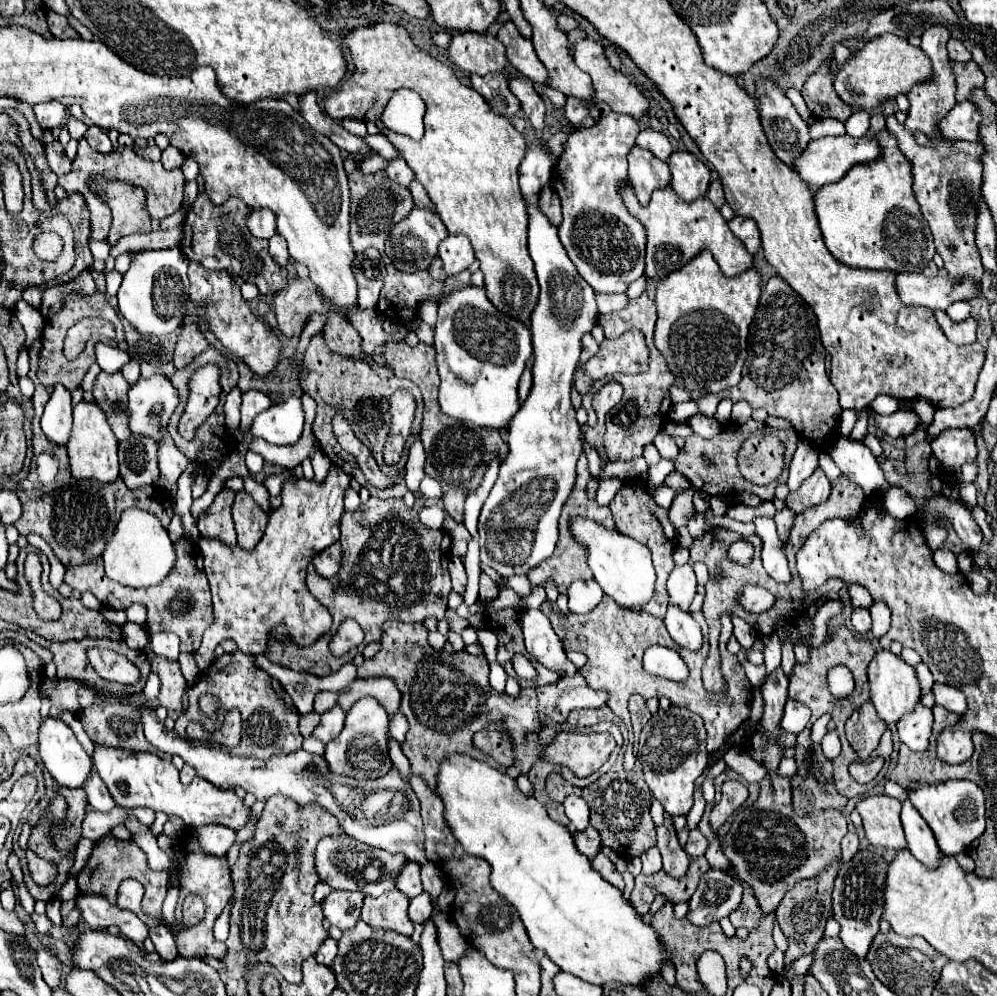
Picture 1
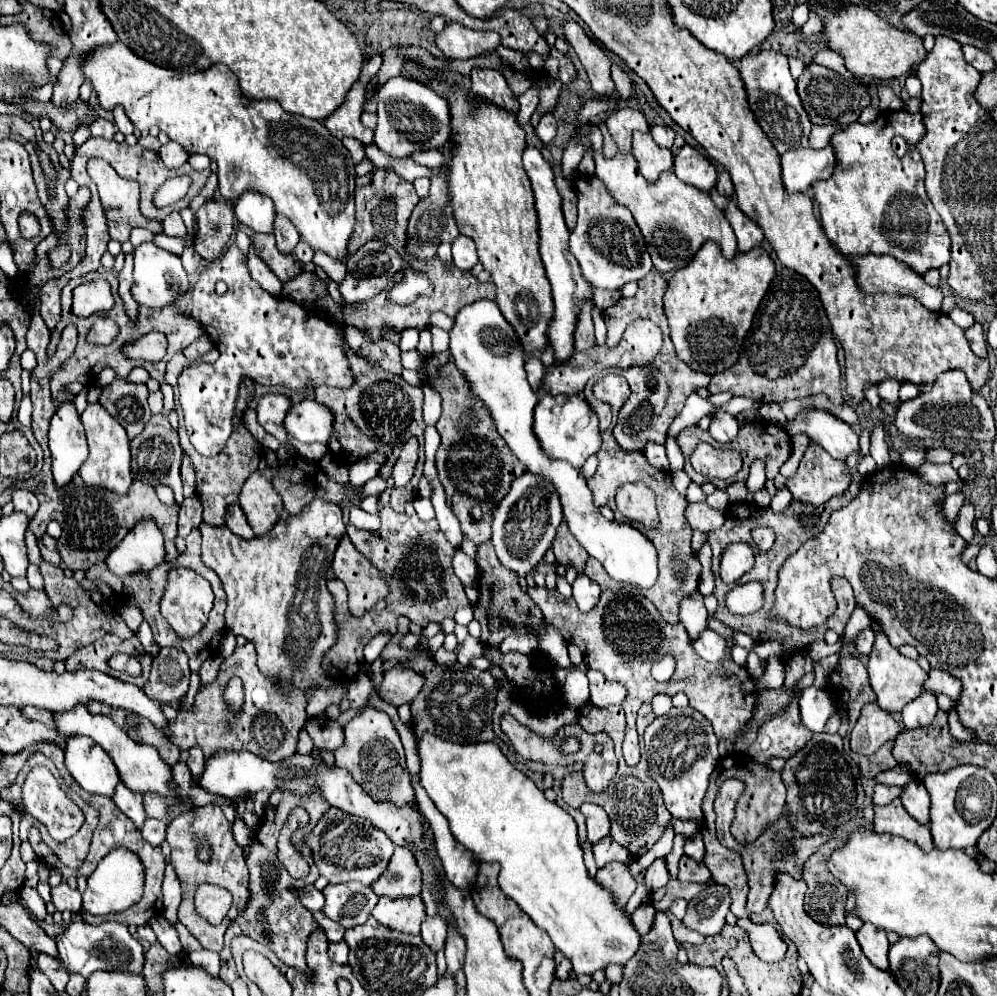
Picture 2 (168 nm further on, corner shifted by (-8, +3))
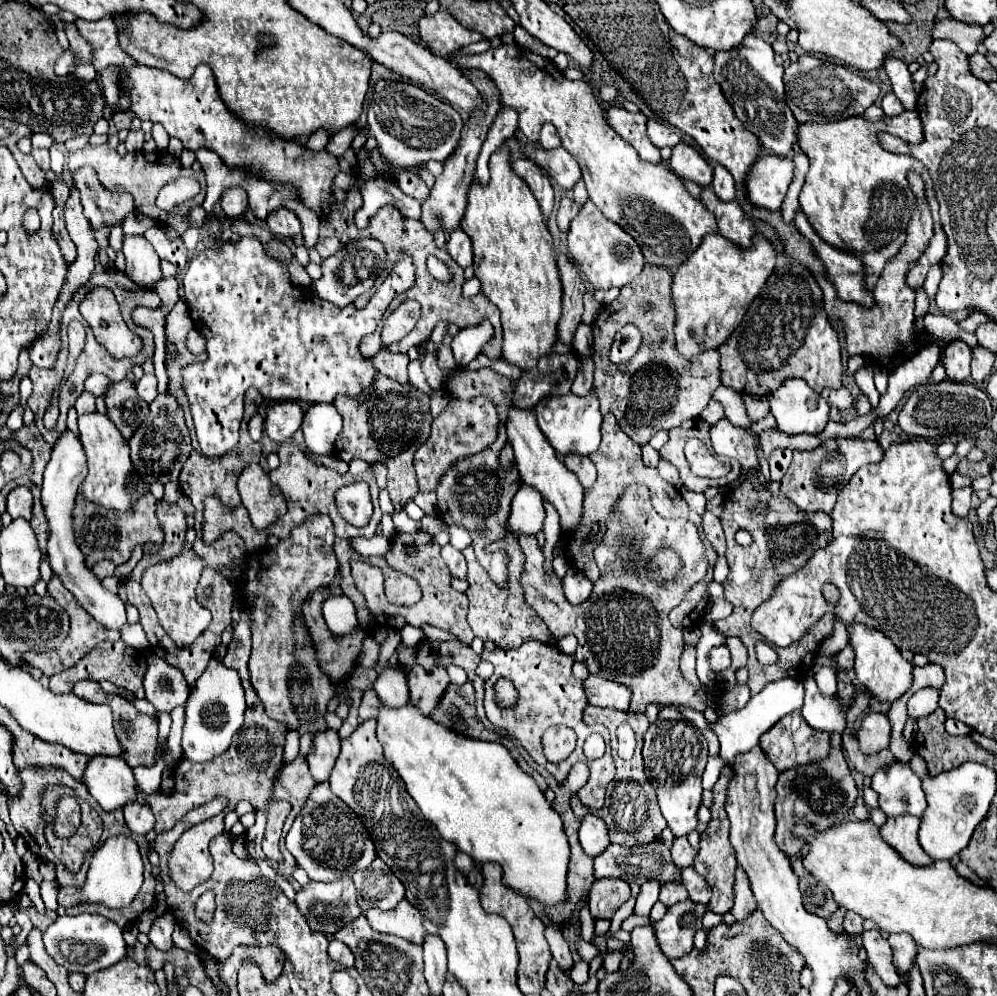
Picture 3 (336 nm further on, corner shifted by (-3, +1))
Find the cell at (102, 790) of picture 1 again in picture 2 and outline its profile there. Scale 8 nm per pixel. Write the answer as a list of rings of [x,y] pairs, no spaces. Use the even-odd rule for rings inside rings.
[[[116,786],[116,794],[112,796],[112,800],[116,802],[118,810],[122,810],[138,828],[142,826],[142,822],[146,820],[144,808],[142,808],[142,796],[134,794],[132,790],[128,790],[126,786]]]

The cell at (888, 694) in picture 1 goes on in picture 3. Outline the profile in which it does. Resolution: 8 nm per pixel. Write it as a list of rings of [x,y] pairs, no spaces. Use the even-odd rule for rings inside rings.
[[[849,624],[849,644],[855,652],[855,676],[859,684],[867,686],[867,690],[879,698],[879,702],[895,702],[899,696],[903,696],[911,686],[911,672],[913,666],[901,656],[897,646],[883,636],[883,632],[875,628],[867,628],[865,624]]]

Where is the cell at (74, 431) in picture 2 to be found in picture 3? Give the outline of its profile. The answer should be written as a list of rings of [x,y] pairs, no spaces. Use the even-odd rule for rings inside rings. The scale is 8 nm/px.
[[[67,430],[63,436],[57,440],[53,448],[53,456],[45,468],[43,474],[43,492],[41,492],[41,504],[45,508],[47,524],[49,524],[49,540],[47,540],[47,562],[63,582],[67,590],[77,598],[77,602],[95,618],[99,624],[103,624],[109,630],[121,630],[127,624],[127,612],[125,612],[125,602],[117,596],[107,592],[99,578],[85,566],[83,552],[79,550],[75,542],[75,530],[73,530],[73,506],[75,506],[75,496],[79,492],[79,486],[83,478],[87,476],[87,462],[85,462],[85,452],[81,448],[79,438]]]

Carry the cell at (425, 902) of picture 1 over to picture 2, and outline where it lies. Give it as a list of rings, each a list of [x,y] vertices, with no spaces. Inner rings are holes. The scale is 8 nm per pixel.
[[[436,914],[436,916],[426,916],[422,922],[422,934],[424,942],[436,952],[444,948],[444,938],[446,938],[446,922]]]

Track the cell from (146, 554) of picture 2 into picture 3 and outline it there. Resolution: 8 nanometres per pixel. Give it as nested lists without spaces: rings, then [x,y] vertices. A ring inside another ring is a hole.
[[[101,560],[101,562],[97,562],[97,564],[91,566],[91,572],[93,572],[99,580],[105,578],[105,576],[113,576],[113,570],[115,570],[115,566],[113,566],[109,560]]]

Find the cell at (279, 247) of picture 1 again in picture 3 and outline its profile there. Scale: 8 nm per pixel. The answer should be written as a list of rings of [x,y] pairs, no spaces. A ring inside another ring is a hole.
[[[279,208],[279,210],[271,212],[267,216],[267,224],[273,234],[281,234],[281,236],[293,236],[293,234],[301,232],[299,218],[295,216],[295,212],[291,212],[287,208]]]

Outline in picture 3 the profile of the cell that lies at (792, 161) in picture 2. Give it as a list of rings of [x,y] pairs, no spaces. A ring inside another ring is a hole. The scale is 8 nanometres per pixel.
[[[761,154],[745,178],[745,198],[749,204],[757,208],[775,212],[781,208],[791,180],[793,180],[791,160]]]

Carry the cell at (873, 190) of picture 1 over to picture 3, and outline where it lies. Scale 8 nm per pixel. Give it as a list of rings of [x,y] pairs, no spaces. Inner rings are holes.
[[[909,110],[895,118],[885,116],[875,124],[863,116],[853,116],[833,124],[801,124],[795,152],[809,158],[809,172],[799,194],[799,204],[809,224],[827,244],[839,250],[849,250],[863,260],[865,288],[873,290],[887,260],[893,258],[905,242],[907,220],[911,220],[911,212],[915,208],[915,194],[911,192],[905,174],[909,170],[919,172],[927,184],[927,200],[935,220],[935,236],[931,238],[921,260],[911,268],[911,288],[917,290],[921,288],[929,266],[939,264],[947,254],[947,236],[939,222],[939,204],[935,200],[933,180],[927,168],[911,156],[885,152],[877,142],[877,132],[881,130],[901,136],[913,144],[923,142],[923,124],[919,114]]]

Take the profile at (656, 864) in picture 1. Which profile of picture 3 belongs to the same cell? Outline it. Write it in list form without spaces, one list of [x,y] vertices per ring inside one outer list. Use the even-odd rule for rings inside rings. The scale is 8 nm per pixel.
[[[645,882],[645,884],[641,886],[641,892],[639,892],[637,900],[635,900],[633,914],[637,914],[637,916],[649,916],[653,904],[655,904],[657,898],[659,898],[659,888],[661,888],[661,886],[659,886],[657,882]]]

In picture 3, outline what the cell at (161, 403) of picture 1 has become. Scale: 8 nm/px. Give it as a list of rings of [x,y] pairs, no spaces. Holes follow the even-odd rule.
[[[145,374],[139,382],[137,382],[137,392],[145,402],[153,402],[157,396],[157,378],[155,374]]]

